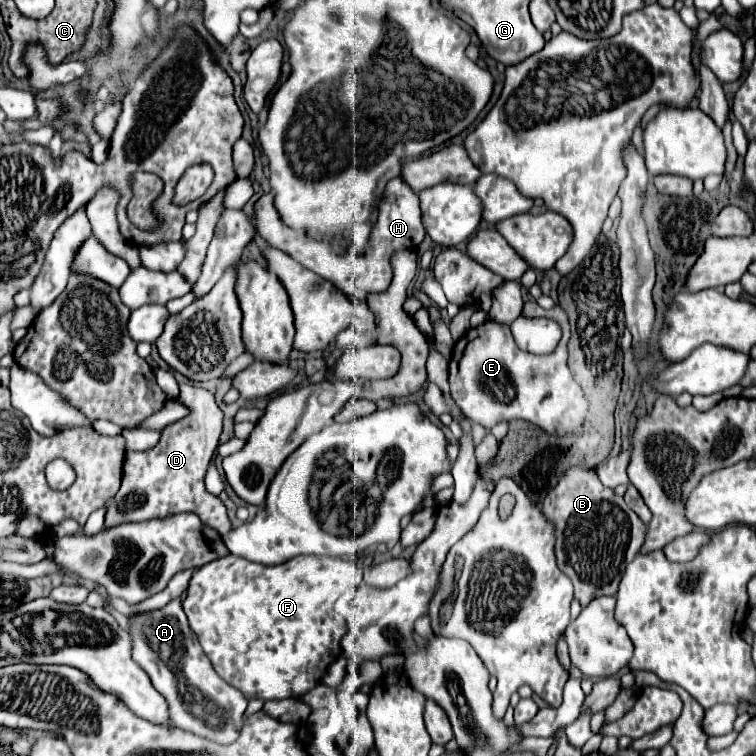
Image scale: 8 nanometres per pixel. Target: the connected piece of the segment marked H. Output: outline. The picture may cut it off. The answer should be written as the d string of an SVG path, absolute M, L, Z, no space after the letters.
M392 178L386 184L384 196L378 204L378 220L370 232L368 248L362 256L355 253L353 245L349 245L344 254L336 254L324 242L316 240L308 232L296 232L294 228L282 224L282 218L278 216L278 210L274 208L272 192L262 194L258 198L258 202L254 204L254 228L256 228L256 234L260 234L260 238L264 238L264 242L268 242L268 246L274 246L274 248L286 252L288 256L298 260L298 264L302 264L304 268L312 270L314 274L322 276L324 280L330 280L346 296L350 296L350 300L366 300L366 296L372 292L384 292L392 282L390 258L398 250L416 250L426 236L426 232L422 228L418 196L412 188L406 186L406 182L402 178Z

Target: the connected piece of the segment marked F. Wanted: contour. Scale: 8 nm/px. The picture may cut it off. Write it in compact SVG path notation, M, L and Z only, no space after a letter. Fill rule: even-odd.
M478 476L472 498L464 506L458 506L456 502L440 506L438 524L434 526L432 534L422 544L418 544L416 552L410 558L410 576L406 576L392 588L380 590L368 584L360 586L367 568L366 556L364 558L362 555L352 554L350 562L330 556L298 556L278 566L264 566L228 554L202 566L192 576L186 598L182 600L184 612L218 676L238 688L246 698L298 698L320 684L328 666L340 656L340 652L346 658L356 660L380 660L388 654L408 656L410 652L416 652L416 642L412 636L414 622L420 616L428 614L428 604L440 584L440 572L448 550L478 522L492 490L492 482L486 482L482 476ZM358 557L361 557L361 561L364 560L363 566L358 566Z

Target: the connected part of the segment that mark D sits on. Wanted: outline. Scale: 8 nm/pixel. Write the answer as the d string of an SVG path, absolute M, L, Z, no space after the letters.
M192 384L180 386L180 402L192 408L192 414L166 426L160 432L160 442L144 452L128 452L124 460L124 478L116 496L108 502L106 528L122 522L140 522L164 518L178 512L196 514L206 526L220 534L232 530L226 506L204 488L204 474L222 434L222 410L214 402L212 392Z

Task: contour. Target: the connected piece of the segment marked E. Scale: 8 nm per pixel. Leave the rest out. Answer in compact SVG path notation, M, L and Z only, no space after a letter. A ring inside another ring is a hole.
M536 300L524 304L526 316L546 316L560 324L562 338L552 354L534 356L526 350L518 350L510 332L510 326L498 324L494 320L484 322L456 342L450 358L450 392L458 408L472 422L492 428L498 422L508 422L514 418L532 422L540 426L550 436L570 436L582 434L586 426L588 398L580 384L572 378L566 366L566 344L570 338L570 324L560 306L544 310ZM490 342L490 344L488 344Z

